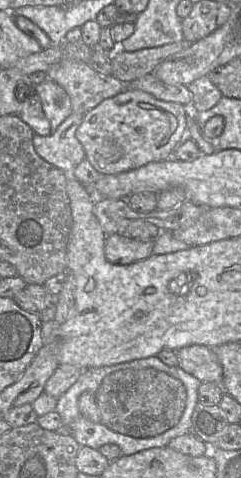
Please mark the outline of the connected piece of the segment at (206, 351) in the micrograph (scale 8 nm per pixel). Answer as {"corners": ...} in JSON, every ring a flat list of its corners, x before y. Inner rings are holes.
{"corners":[[189,345,176,350,179,367,201,382,221,385,223,368,213,348]]}

